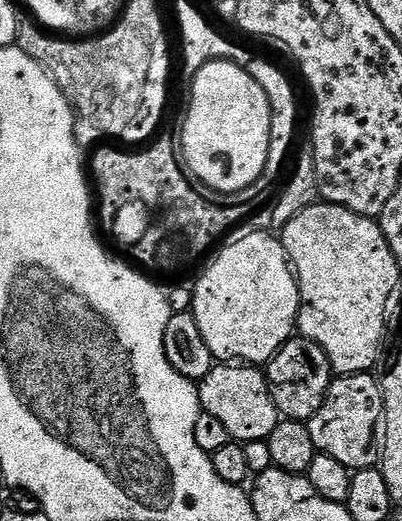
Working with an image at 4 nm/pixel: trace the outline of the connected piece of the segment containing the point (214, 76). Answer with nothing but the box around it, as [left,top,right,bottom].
[180,59,270,197]

